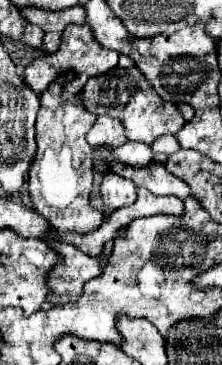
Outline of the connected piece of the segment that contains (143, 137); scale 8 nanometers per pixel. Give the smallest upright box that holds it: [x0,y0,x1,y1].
[83,68,185,144]

